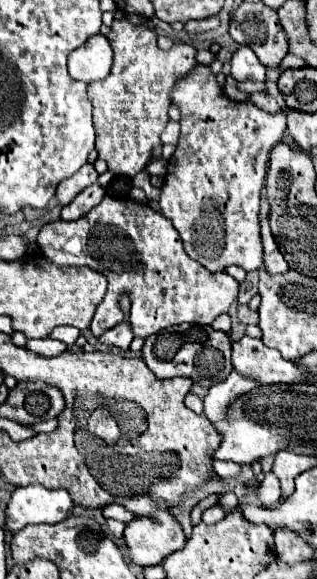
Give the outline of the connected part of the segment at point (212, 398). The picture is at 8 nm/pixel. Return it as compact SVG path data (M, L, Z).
M236 371L228 375L226 381L216 383L208 389L208 395L204 397L204 415L218 423L222 419L228 419L230 405L244 393L252 391L256 387L256 381L246 381L246 377L240 377Z

